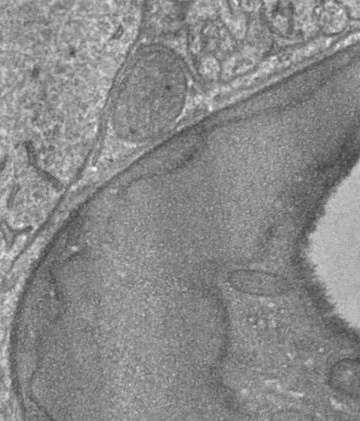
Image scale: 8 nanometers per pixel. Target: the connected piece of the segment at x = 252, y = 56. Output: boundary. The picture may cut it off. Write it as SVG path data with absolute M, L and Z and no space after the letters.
M263 16L250 17L247 34L235 50L221 62L221 82L252 71L274 49L272 31Z

